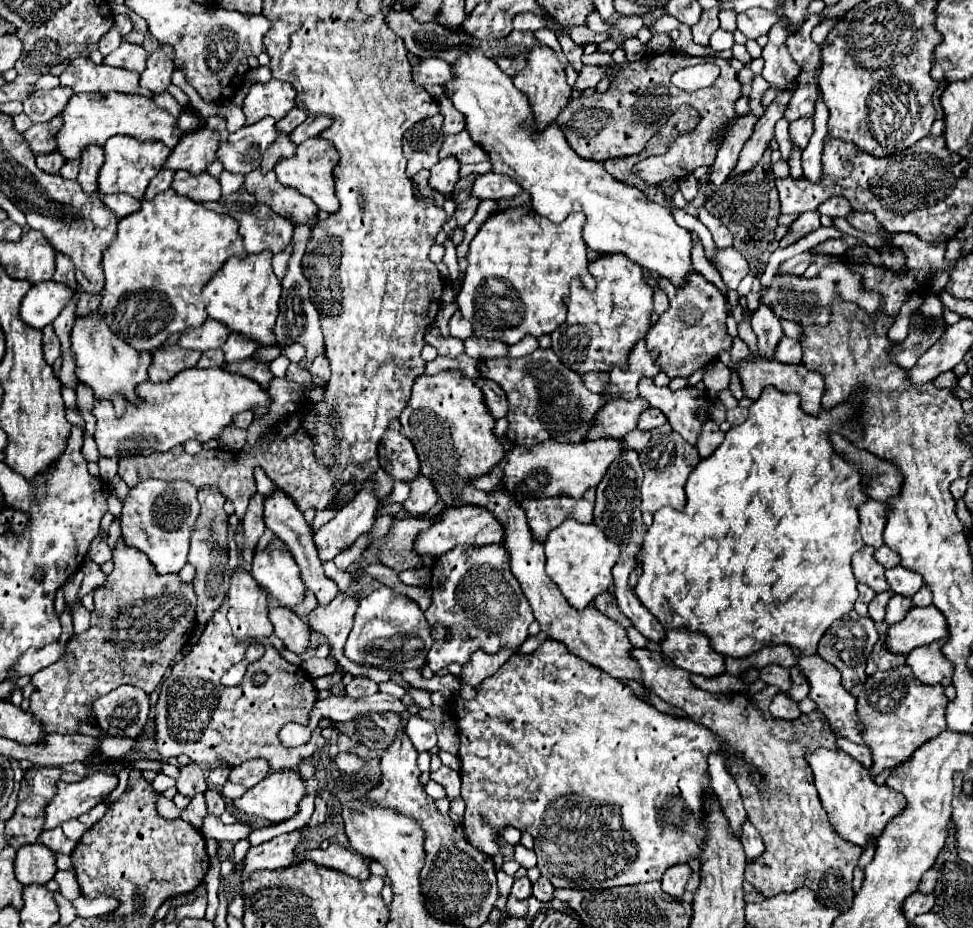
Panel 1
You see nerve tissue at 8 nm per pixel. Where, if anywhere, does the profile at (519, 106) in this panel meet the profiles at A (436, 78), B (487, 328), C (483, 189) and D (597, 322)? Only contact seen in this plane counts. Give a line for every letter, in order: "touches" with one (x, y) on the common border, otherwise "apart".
A: touches (453, 77)
B: touches (547, 217)
C: touches (509, 177)
D: touches (635, 262)

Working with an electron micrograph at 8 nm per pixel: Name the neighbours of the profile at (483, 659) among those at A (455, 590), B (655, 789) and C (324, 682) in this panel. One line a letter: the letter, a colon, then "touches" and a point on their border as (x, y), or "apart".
A: touches (488, 652)
B: touches (496, 670)
C: apart

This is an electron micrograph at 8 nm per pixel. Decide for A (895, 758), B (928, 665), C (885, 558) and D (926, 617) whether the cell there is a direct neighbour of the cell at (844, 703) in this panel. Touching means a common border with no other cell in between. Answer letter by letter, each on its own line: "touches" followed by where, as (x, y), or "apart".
A: touches (858, 716)
B: apart
C: apart
D: apart

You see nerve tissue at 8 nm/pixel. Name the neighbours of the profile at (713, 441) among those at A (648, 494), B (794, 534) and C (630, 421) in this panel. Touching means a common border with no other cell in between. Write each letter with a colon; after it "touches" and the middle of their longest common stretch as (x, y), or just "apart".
A: touches (697, 451)
B: touches (716, 448)
C: apart

